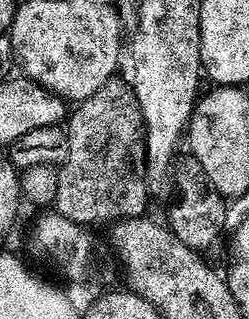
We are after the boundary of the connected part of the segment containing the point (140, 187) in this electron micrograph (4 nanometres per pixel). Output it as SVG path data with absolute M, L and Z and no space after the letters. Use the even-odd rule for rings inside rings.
M111 79L88 99L77 102L78 109L69 114L68 124L65 126L68 139L68 155L63 159L58 169L59 183L53 208L60 215L77 225L90 227L94 217L90 209L98 205L102 217L106 221L115 219L140 218L147 212L146 197L148 186L146 183L146 139L142 127L142 113L138 109L138 102L129 88L122 89L118 79Z

